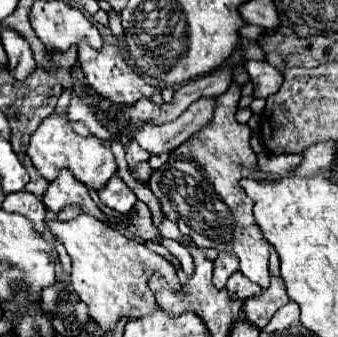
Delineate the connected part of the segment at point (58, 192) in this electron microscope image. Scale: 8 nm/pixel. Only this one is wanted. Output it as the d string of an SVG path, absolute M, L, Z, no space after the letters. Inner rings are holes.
M64 168L56 176L56 180L48 182L48 188L42 196L42 202L52 212L58 212L68 204L80 204L84 212L88 212L88 214L96 216L98 220L106 222L100 208L92 202L90 194L88 194L88 188L84 184L78 184L78 180L74 180L74 176L70 176L70 172L64 170Z

